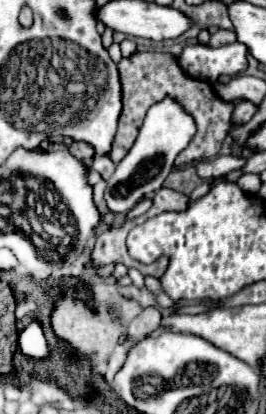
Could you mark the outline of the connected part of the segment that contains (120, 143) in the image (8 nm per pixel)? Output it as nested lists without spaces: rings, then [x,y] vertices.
[[[135,52],[133,56],[129,58],[123,58],[119,64],[119,82],[121,82],[121,100],[123,100],[123,110],[121,110],[121,116],[119,116],[119,126],[117,126],[117,134],[115,134],[115,140],[113,140],[113,146],[111,146],[111,152],[109,152],[109,158],[117,164],[127,152],[129,148],[133,146],[137,134],[139,134],[139,128],[143,126],[143,120],[145,120],[145,114],[147,110],[161,102],[163,96],[171,96],[177,104],[181,104],[185,108],[187,114],[193,116],[195,120],[195,126],[197,126],[197,132],[195,136],[191,138],[189,146],[185,150],[179,152],[179,156],[175,158],[175,166],[181,166],[181,164],[187,164],[187,162],[193,162],[193,160],[199,160],[199,158],[213,158],[229,128],[231,128],[231,114],[233,114],[233,104],[231,102],[225,102],[221,100],[213,86],[209,82],[203,82],[203,80],[195,80],[195,78],[189,78],[177,64],[177,58],[173,54],[167,54],[167,52]]]

